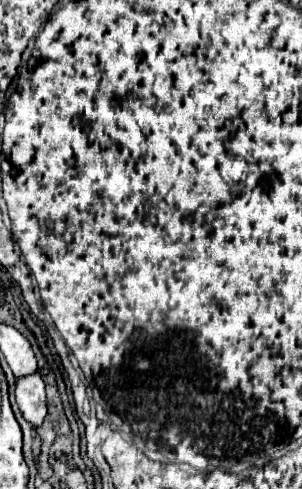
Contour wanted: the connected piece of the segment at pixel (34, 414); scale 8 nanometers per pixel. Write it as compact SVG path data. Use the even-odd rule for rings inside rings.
M34 372L34 376L24 376L24 380L16 380L16 402L30 424L42 424L46 416L46 394L38 372Z

